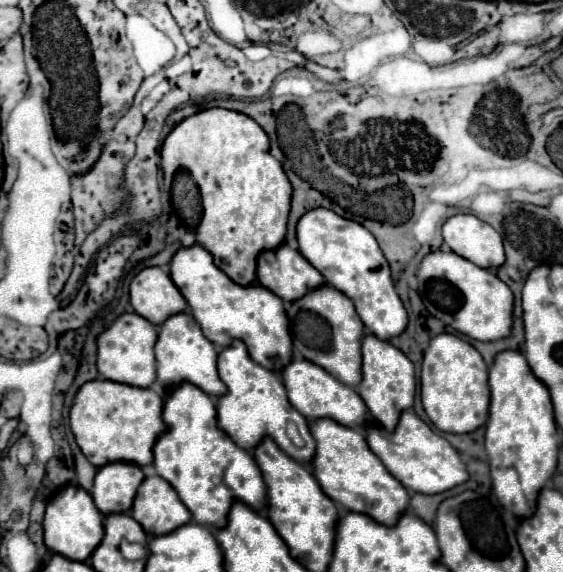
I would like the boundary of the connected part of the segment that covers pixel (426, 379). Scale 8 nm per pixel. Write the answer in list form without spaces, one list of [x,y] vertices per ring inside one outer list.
[[[442,333],[430,341],[430,347],[424,351],[422,373],[420,373],[420,395],[422,405],[430,421],[446,433],[470,433],[482,427],[488,419],[488,405],[490,405],[490,387],[488,387],[488,367],[482,355],[462,337],[452,333]]]

